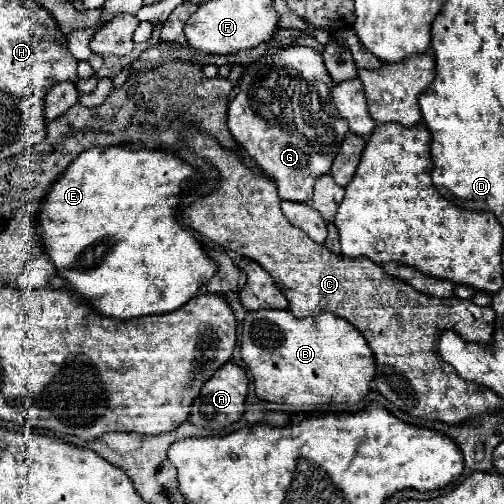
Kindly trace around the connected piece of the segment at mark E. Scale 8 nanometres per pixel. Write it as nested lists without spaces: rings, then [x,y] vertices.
[[[94,147],[88,149],[84,153],[80,153],[70,167],[62,173],[62,177],[52,185],[50,193],[44,199],[44,207],[40,211],[40,219],[38,219],[38,227],[42,231],[42,245],[46,255],[50,257],[50,261],[56,267],[56,273],[60,277],[66,279],[66,283],[74,289],[76,295],[80,295],[84,299],[84,303],[88,303],[94,311],[98,311],[104,317],[112,317],[112,319],[136,319],[136,317],[144,317],[144,315],[154,315],[154,313],[170,313],[178,307],[182,307],[184,303],[188,303],[198,289],[216,273],[216,263],[212,263],[208,259],[208,255],[202,251],[202,245],[186,231],[182,229],[176,219],[174,219],[174,209],[181,199],[181,184],[190,177],[194,169],[180,161],[178,157],[164,153],[164,151],[152,151],[152,149],[138,149],[138,151],[130,151],[128,147]]]

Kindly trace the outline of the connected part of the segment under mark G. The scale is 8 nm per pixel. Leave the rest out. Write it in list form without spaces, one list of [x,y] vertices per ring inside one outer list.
[[[290,45],[290,47],[284,47],[284,49],[276,51],[274,55],[264,55],[264,57],[260,57],[260,61],[250,63],[250,65],[246,67],[246,71],[242,73],[242,77],[240,77],[240,81],[238,81],[238,93],[236,93],[234,101],[230,103],[230,107],[228,107],[228,127],[232,127],[230,131],[232,131],[234,139],[246,149],[246,153],[258,163],[258,167],[260,167],[266,175],[270,175],[270,177],[276,181],[280,199],[288,199],[288,201],[310,201],[310,199],[312,199],[314,179],[330,171],[332,159],[334,159],[334,157],[338,155],[338,151],[340,151],[340,143],[342,143],[344,135],[348,133],[348,123],[340,117],[340,113],[336,111],[336,107],[334,107],[334,103],[332,103],[332,97],[330,97],[332,87],[334,87],[334,83],[332,83],[332,79],[330,79],[326,67],[324,67],[324,63],[322,63],[322,55],[316,53],[314,49],[302,47],[302,45]]]

